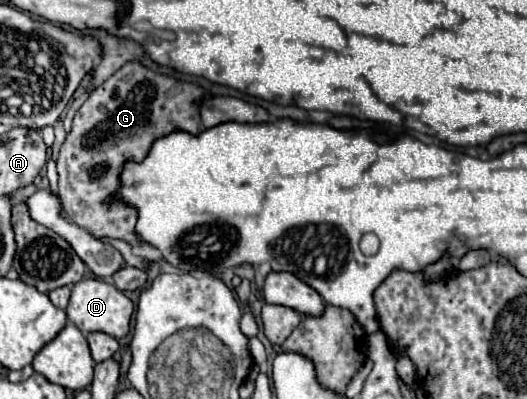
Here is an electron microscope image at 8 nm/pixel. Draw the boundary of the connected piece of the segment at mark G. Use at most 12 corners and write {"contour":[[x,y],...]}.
{"contour":[[127,61],[77,111],[57,159],[67,217],[133,247],[111,201],[123,161],[199,133],[195,83]]}

